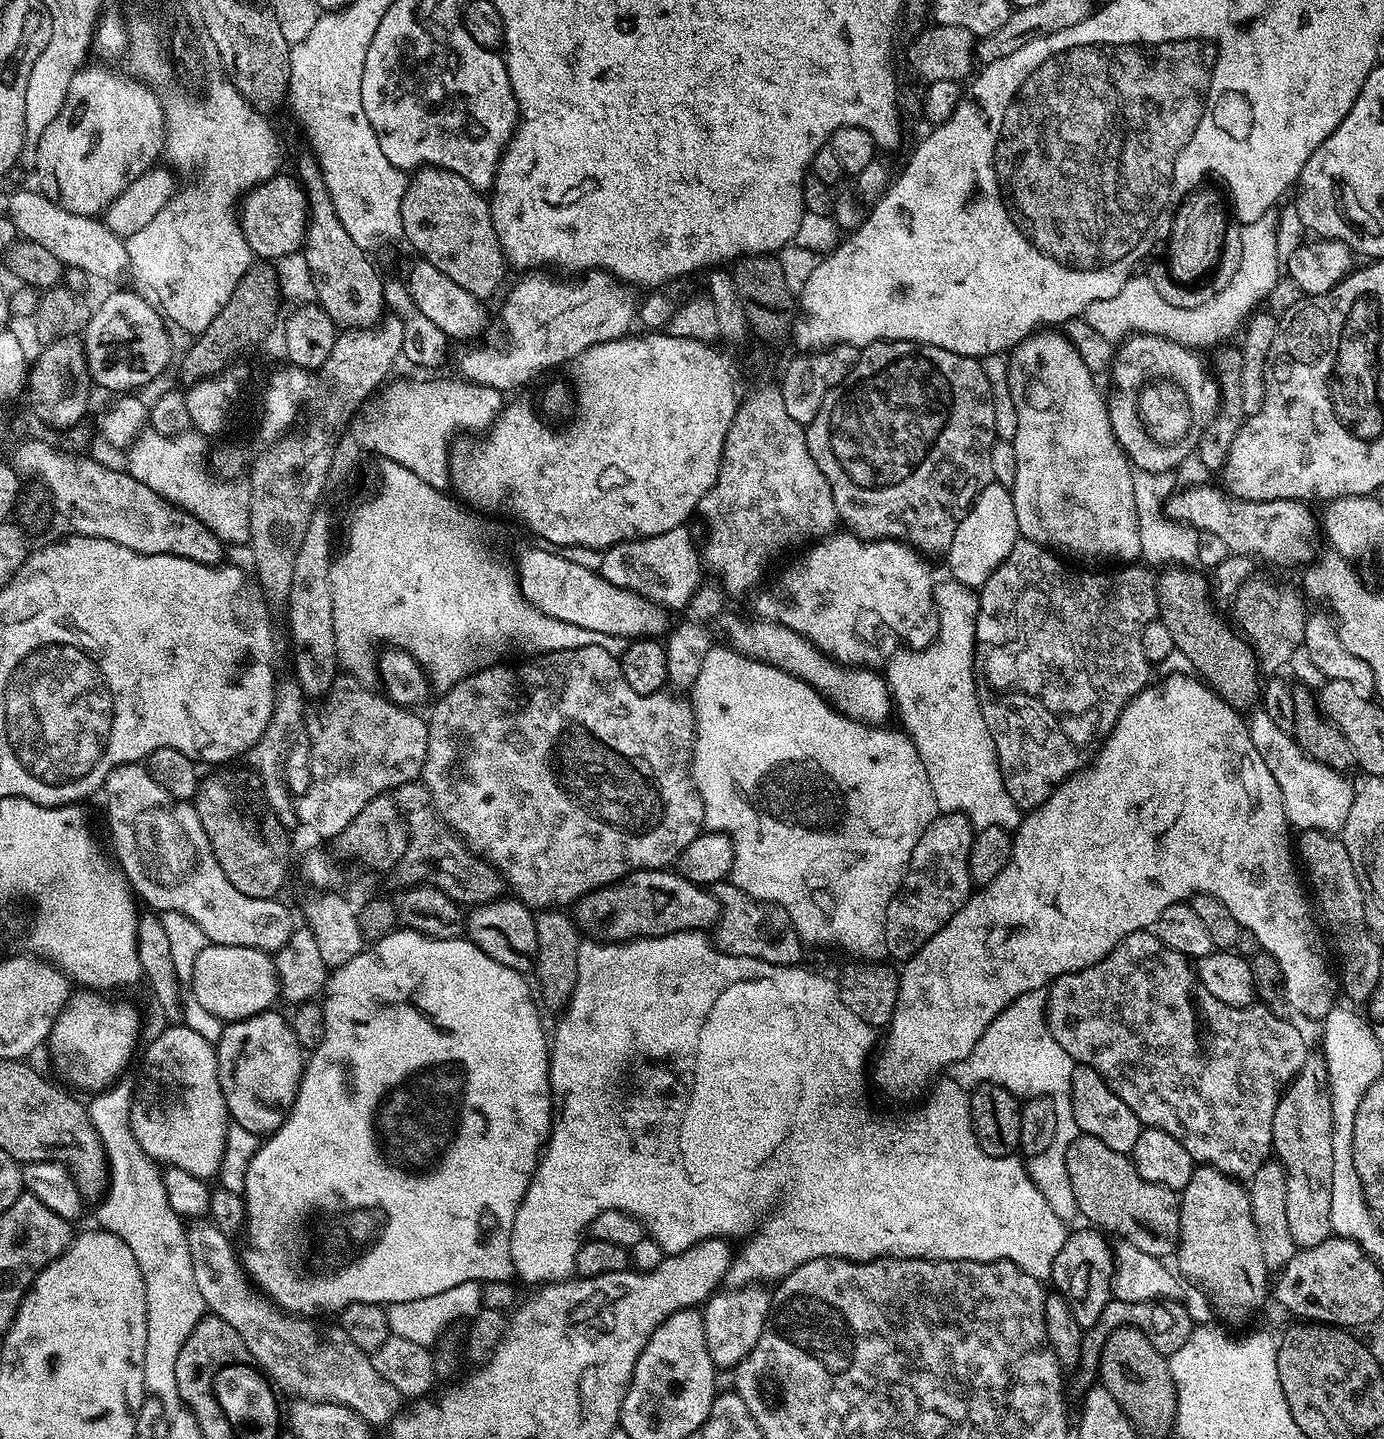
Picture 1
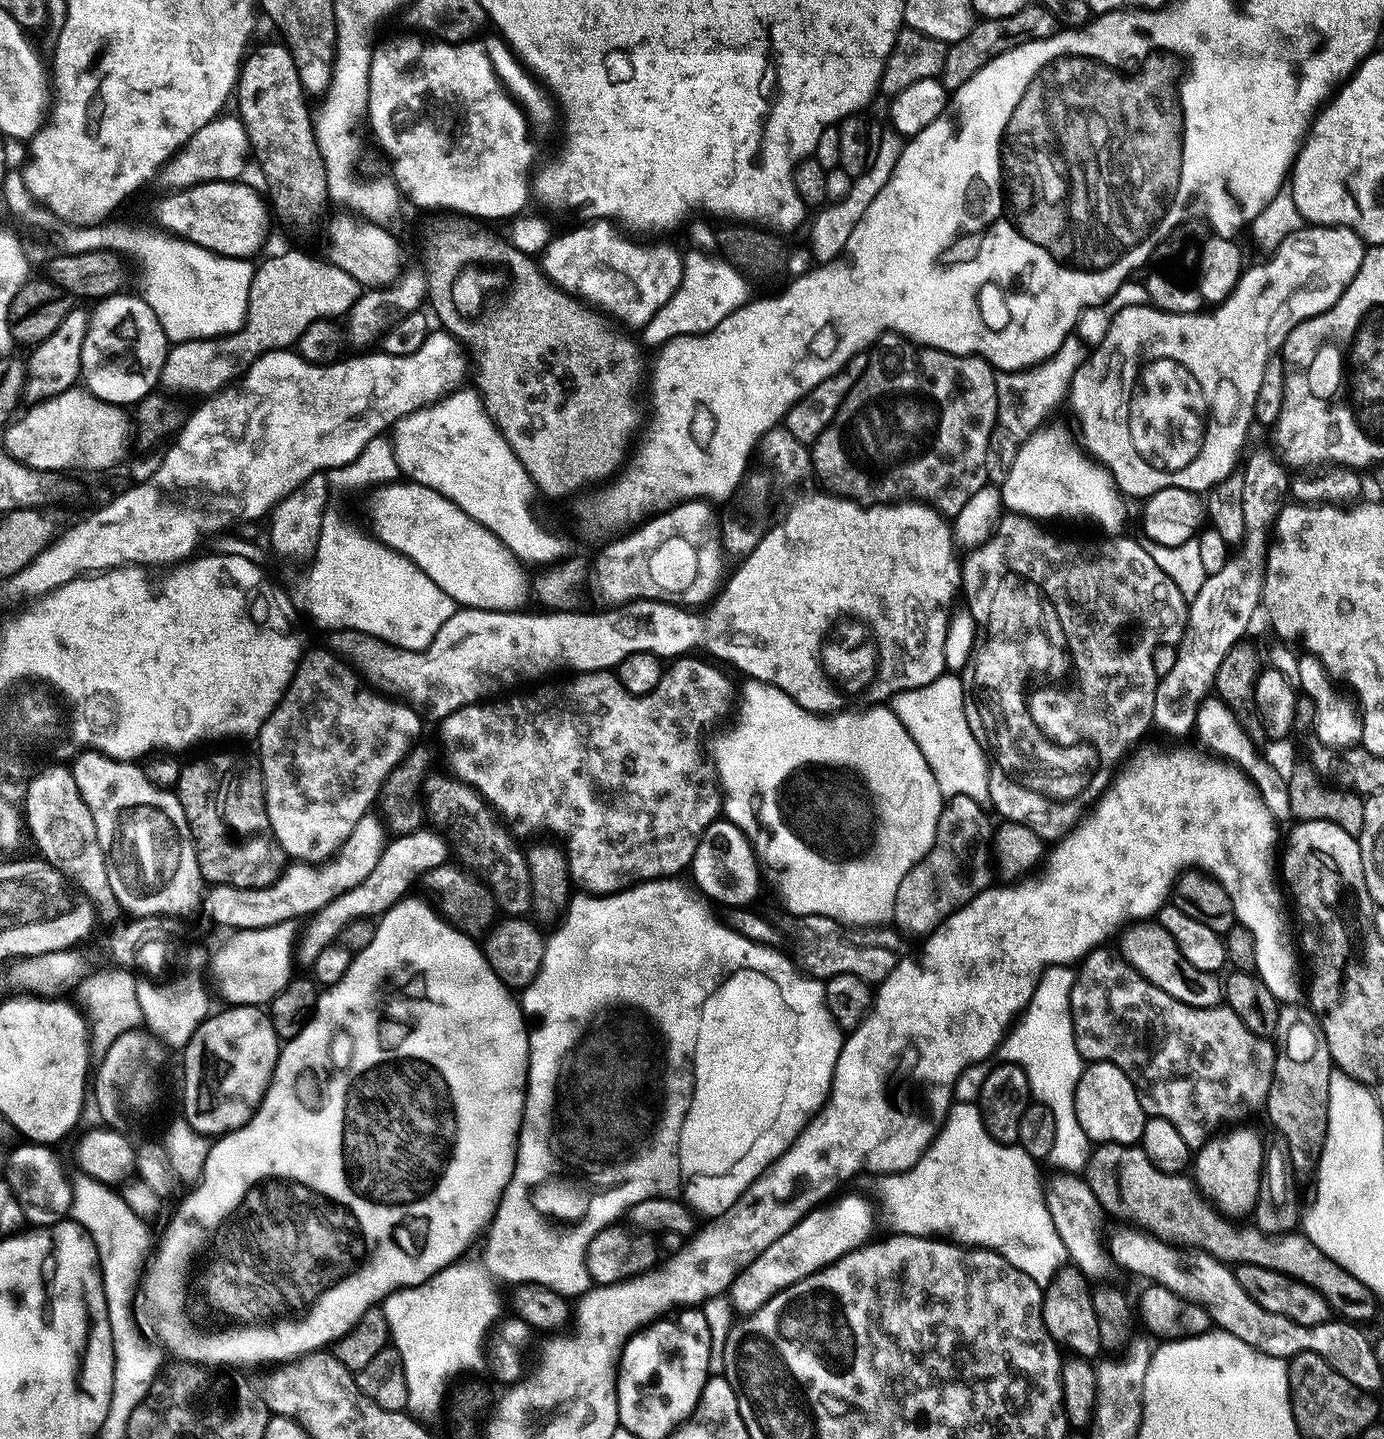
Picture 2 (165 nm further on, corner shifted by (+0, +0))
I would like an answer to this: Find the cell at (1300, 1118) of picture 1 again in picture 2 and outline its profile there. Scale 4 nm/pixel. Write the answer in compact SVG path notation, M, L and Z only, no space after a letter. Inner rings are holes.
M1284 1006L1280 1009L1280 1023L1278 1037L1280 1044L1275 1045L1276 1061L1272 1071L1272 1085L1268 1091L1266 1109L1268 1120L1277 1128L1279 1135L1288 1147L1288 1158L1293 1169L1311 1169L1315 1161L1320 1158L1320 1151L1324 1149L1326 1126L1328 1125L1328 1099L1330 1098L1330 1074L1334 1070L1332 1055L1326 1046L1326 1038L1320 1033L1320 1026L1311 1011L1299 1012L1296 1006Z

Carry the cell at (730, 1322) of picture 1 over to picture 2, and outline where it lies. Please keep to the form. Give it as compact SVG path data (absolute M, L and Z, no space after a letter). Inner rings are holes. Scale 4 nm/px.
M837 1195L831 1202L807 1212L796 1225L786 1230L786 1234L782 1234L782 1238L778 1238L778 1242L770 1242L762 1254L758 1254L736 1275L730 1297L740 1314L756 1312L780 1289L822 1270L855 1248L863 1248L873 1239L872 1223L876 1216L872 1213L871 1202L864 1196L844 1195Z

